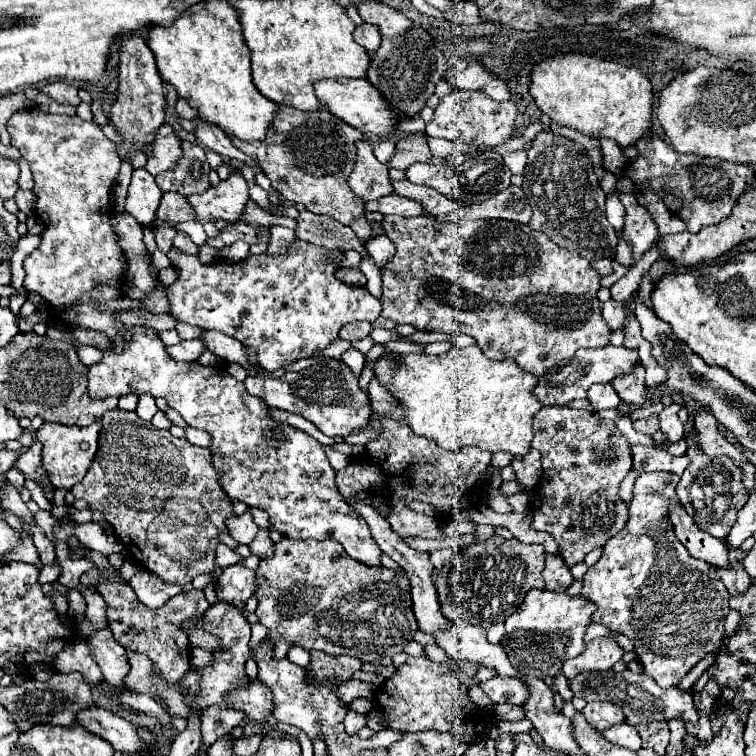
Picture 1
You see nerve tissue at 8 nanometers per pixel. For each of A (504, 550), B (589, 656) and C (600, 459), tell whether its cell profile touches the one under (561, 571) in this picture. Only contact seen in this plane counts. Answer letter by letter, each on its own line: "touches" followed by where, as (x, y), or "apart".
A: touches (543, 569)
B: apart
C: touches (564, 562)

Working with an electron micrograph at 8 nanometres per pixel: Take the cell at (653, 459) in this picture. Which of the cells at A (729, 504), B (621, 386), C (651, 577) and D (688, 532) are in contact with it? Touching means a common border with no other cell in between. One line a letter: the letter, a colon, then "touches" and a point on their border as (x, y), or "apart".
A: touches (689, 465)
B: apart
C: touches (662, 470)
D: apart

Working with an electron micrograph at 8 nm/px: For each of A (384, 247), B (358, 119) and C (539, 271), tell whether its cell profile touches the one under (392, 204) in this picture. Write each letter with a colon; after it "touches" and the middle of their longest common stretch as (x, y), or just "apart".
A: apart
B: apart
C: touches (404, 216)

